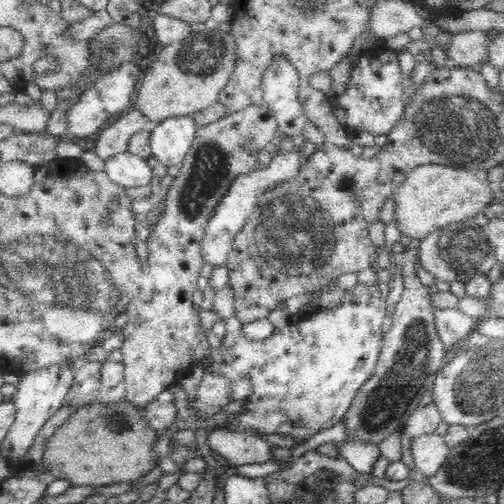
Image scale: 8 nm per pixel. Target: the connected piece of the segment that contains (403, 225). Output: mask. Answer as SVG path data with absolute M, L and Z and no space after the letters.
M421 164L405 172L403 179L391 194L392 201L394 201L393 222L396 224L398 232L411 240L421 241L430 232L436 232L438 228L444 228L446 224L474 218L494 200L489 188L487 172L484 170L466 170L440 164Z

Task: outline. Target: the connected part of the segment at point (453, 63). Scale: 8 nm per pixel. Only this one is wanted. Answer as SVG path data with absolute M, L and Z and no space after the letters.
M465 30L453 33L444 48L451 67L478 67L488 56L488 38L485 31Z

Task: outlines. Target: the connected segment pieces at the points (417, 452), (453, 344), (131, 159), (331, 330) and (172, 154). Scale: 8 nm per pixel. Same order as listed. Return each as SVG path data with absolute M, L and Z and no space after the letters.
M436 431L420 433L410 439L410 454L414 466L425 475L432 476L446 460L449 446Z
M435 308L435 325L438 330L441 342L446 345L446 352L454 353L459 341L464 341L468 334L471 332L471 328L476 320L471 316L464 314L458 309L443 309Z
M130 151L116 154L105 161L104 170L112 181L126 189L144 188L155 180L146 158Z
M359 282L352 290L345 292L340 303L336 304L335 307L315 310L306 317L300 317L300 314L293 314L290 316L290 320L286 327L276 329L274 334L272 334L270 338L266 338L266 340L253 340L252 338L249 338L249 336L245 334L245 330L240 320L238 320L234 314L226 318L224 320L226 333L222 338L222 345L220 347L223 351L224 361L228 363L230 362L230 364L236 364L236 366L240 366L242 370L246 370L246 372L250 374L250 377L248 378L252 378L252 382L254 382L254 392L252 392L251 396L245 400L248 409L247 413L236 415L232 424L228 424L226 427L238 429L238 431L242 429L242 431L264 432L266 434L290 434L297 440L304 440L313 434L316 434L316 432L326 430L326 428L330 428L330 426L334 426L334 424L342 421L344 416L346 416L347 412L350 410L359 390L364 384L366 384L366 382L368 382L368 380L370 380L372 374L374 374L380 352L383 348L382 341L384 334L382 332L381 324L384 320L387 306L386 298L382 297L381 293L382 291L378 286L371 289Z
M192 116L170 117L151 130L152 154L170 167L182 165L197 136Z

